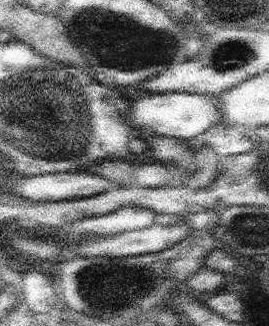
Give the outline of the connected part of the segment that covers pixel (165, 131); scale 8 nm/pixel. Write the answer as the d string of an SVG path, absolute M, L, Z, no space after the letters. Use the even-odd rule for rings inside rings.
M152 94L146 98L138 98L132 102L132 108L124 114L126 122L132 126L132 130L138 132L154 132L160 136L170 138L194 138L202 136L206 130L222 122L222 112L216 106L214 98L200 96L200 94Z

